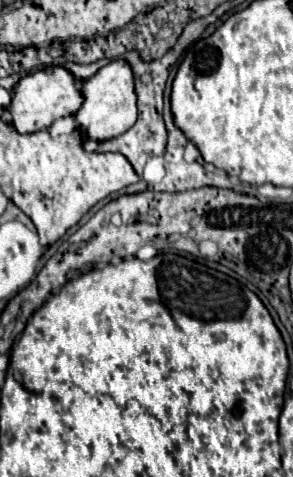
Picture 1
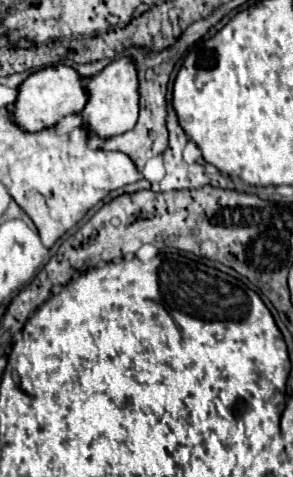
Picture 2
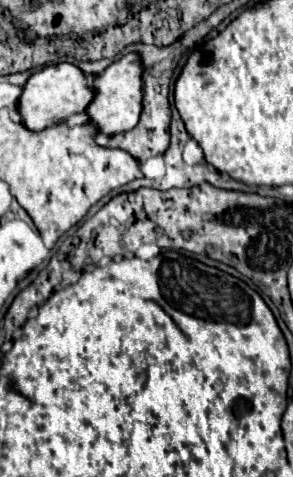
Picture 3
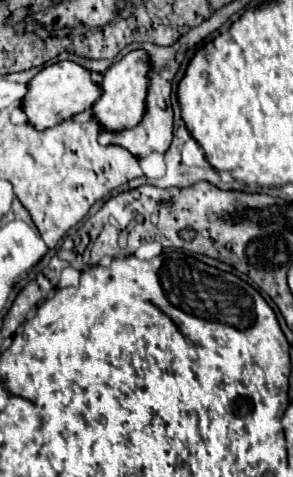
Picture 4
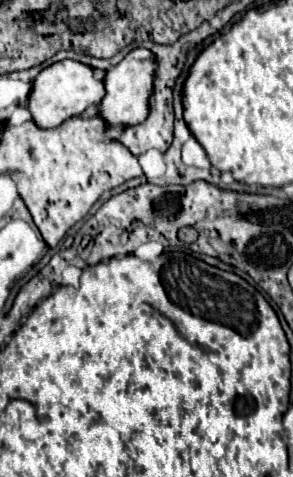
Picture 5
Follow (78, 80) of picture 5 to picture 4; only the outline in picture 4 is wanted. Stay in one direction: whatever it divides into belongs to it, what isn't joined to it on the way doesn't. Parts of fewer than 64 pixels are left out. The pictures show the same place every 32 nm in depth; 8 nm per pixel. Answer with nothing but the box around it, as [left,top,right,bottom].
[22,60,100,130]

